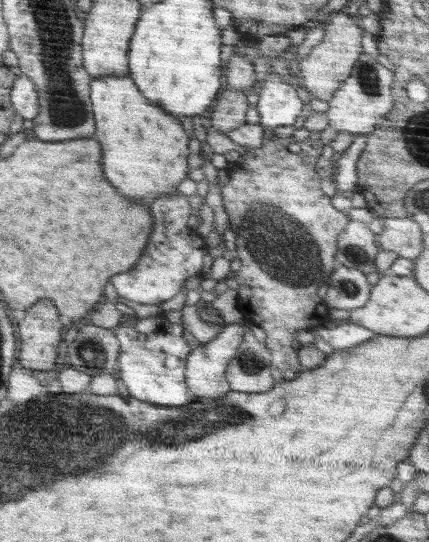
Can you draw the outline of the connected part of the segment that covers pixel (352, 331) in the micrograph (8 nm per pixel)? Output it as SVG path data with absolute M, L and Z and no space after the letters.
M343 322L341 325L326 325L313 329L313 334L319 334L323 341L326 341L335 350L344 350L348 347L360 345L369 341L377 333L354 323Z

